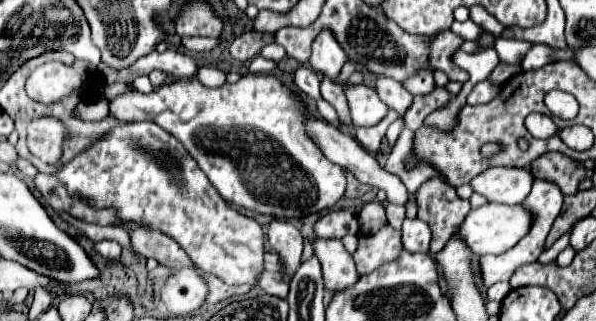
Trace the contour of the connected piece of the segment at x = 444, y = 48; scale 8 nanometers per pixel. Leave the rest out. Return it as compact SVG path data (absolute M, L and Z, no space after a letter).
M446 30L430 46L430 62L432 62L432 66L436 70L442 70L454 82L466 82L468 80L468 72L464 72L462 68L458 68L452 62L452 56L460 48L462 42L464 40L460 36L456 36L454 32Z

